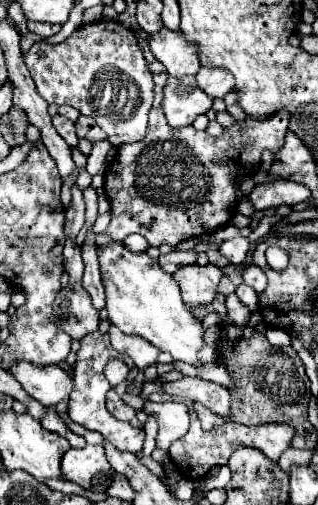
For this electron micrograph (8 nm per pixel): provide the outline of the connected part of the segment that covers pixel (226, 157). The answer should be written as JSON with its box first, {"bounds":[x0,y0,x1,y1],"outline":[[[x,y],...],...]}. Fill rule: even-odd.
{"bounds":[105,72,289,246],"outline":[[[167,72],[155,74],[155,102],[149,114],[149,130],[145,140],[139,140],[137,144],[123,144],[117,148],[115,160],[107,166],[105,172],[105,194],[111,202],[111,224],[107,226],[105,234],[109,234],[111,240],[125,238],[129,234],[143,234],[151,246],[165,244],[179,244],[187,238],[209,234],[221,226],[225,226],[235,208],[235,184],[243,178],[243,167],[252,171],[255,165],[261,161],[261,152],[271,150],[277,152],[287,134],[289,114],[277,112],[277,116],[271,116],[269,120],[251,120],[247,118],[243,124],[235,122],[231,128],[223,132],[221,138],[213,138],[207,132],[197,132],[191,128],[169,128],[165,114],[161,110],[161,98],[163,98],[163,84],[167,80]]]}

